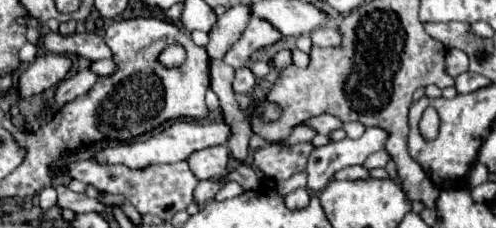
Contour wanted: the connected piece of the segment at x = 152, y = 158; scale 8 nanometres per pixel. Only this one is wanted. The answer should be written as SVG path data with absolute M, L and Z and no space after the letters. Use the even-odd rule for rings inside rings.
M174 121L172 125L164 127L160 133L152 135L146 141L136 141L130 145L116 145L116 147L104 147L94 153L96 163L102 165L126 165L130 169L146 169L150 165L158 163L178 163L188 159L194 151L214 147L214 145L224 145L228 143L230 137L230 127L226 123L190 123L190 121Z

